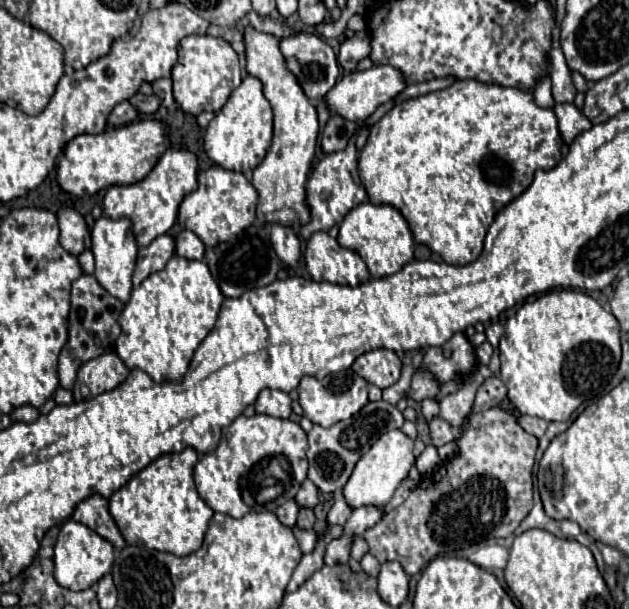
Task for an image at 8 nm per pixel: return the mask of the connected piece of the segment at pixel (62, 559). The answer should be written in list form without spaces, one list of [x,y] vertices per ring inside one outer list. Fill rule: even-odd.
[[[68,520],[62,524],[58,542],[54,546],[54,578],[60,586],[70,590],[86,590],[92,584],[96,584],[104,574],[110,572],[112,562],[114,546],[108,540],[104,540],[94,530],[76,520]]]

